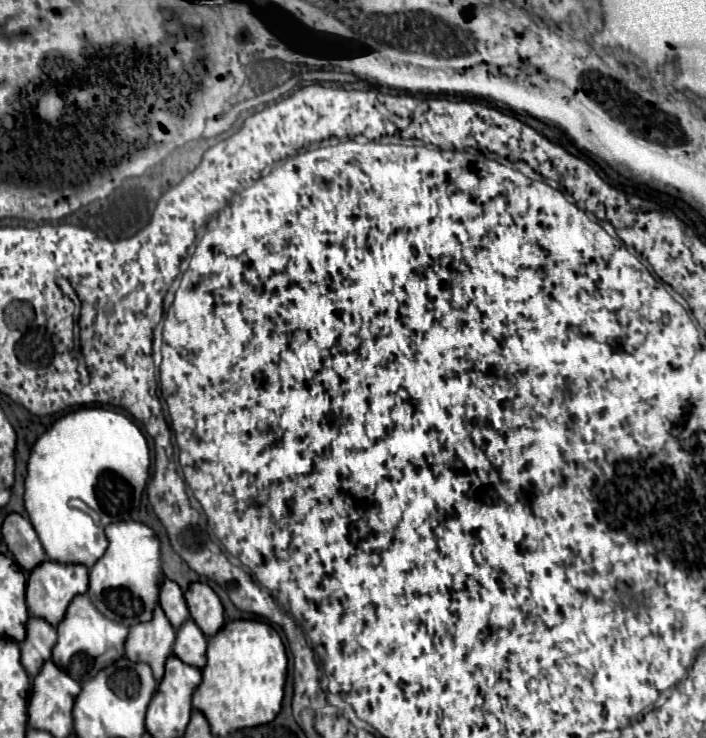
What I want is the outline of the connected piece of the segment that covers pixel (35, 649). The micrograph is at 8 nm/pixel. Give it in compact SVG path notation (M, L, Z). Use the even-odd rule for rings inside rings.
M30 618L26 624L26 640L20 644L22 664L30 676L36 676L42 670L42 664L52 656L52 648L58 640L56 628L46 624L42 618Z

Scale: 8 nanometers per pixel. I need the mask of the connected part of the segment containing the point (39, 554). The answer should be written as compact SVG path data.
M8 514L2 524L2 536L22 570L32 572L38 564L42 564L42 560L46 560L46 552L32 524L24 516Z

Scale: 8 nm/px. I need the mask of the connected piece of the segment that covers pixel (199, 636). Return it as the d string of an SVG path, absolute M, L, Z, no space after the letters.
M188 618L182 624L182 628L178 628L178 632L176 632L174 654L178 654L178 658L182 662L202 670L206 666L206 648L208 648L206 636L196 626L196 622L192 618Z

